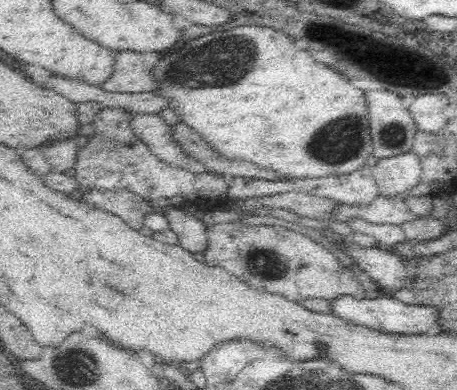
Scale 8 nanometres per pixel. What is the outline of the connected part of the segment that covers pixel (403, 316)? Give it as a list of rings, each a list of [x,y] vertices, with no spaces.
[[[342,294],[330,300],[330,313],[351,324],[361,324],[376,331],[402,335],[425,333],[436,322],[437,311],[431,306],[408,305],[395,297],[387,296],[355,299],[351,295]]]

